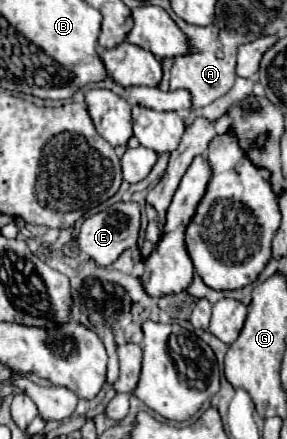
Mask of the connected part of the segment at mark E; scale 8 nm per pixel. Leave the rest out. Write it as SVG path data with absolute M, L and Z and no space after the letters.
M117 202L107 210L87 218L79 230L79 250L95 260L99 266L111 266L125 250L137 246L137 234L141 226L141 208L137 202Z

